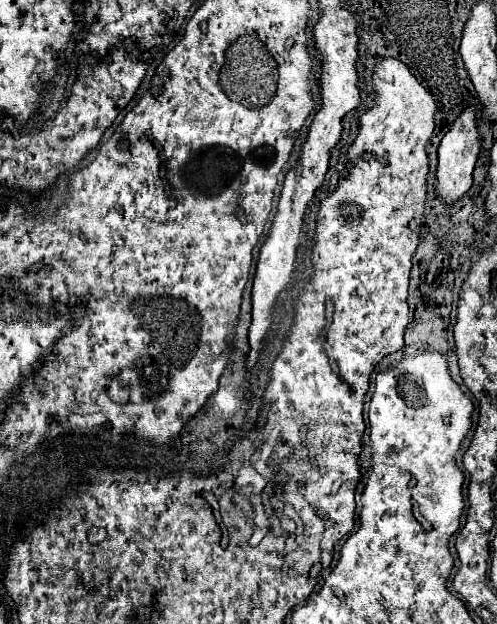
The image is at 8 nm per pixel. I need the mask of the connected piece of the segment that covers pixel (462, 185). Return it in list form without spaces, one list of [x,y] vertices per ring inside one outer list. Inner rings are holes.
[[[469,107],[465,109],[451,131],[443,137],[439,145],[439,167],[437,167],[437,183],[435,183],[435,193],[445,205],[453,205],[457,199],[461,199],[471,183],[473,183],[473,169],[477,163],[479,155],[479,133],[477,133],[477,123],[475,123],[475,109]]]

